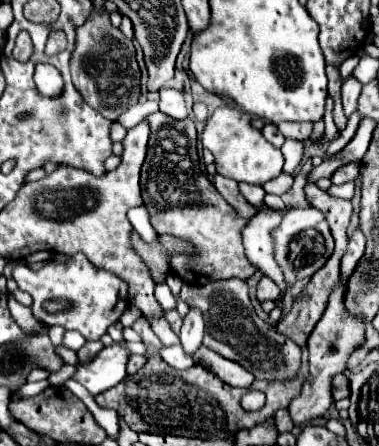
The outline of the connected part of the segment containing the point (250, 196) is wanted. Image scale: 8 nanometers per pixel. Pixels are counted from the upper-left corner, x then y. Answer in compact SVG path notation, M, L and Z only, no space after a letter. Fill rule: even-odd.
M240 182L238 184L240 193L252 203L252 205L256 205L256 207L260 207L262 203L264 203L264 189L262 189L262 186L258 185L250 185L245 182Z

